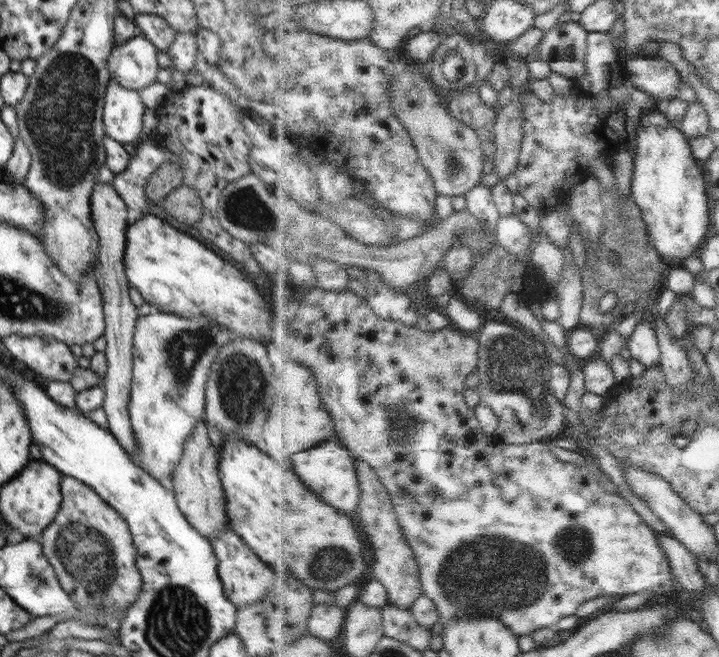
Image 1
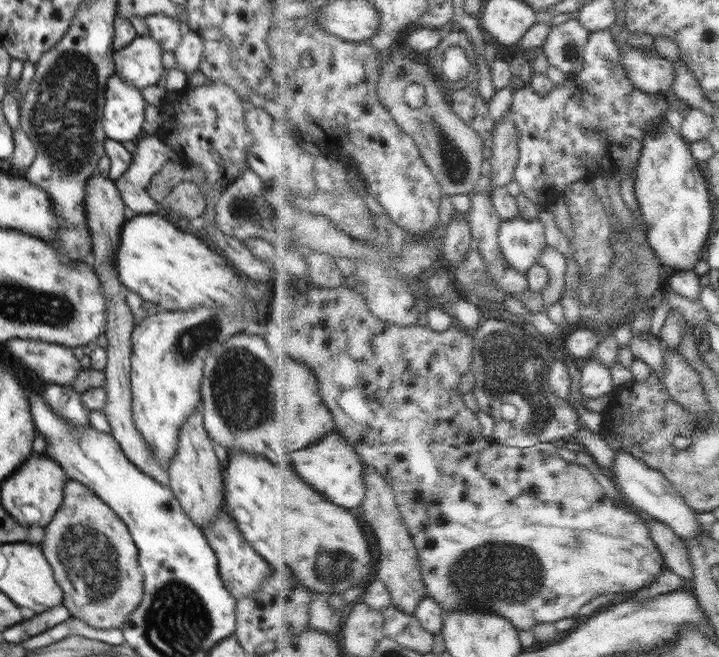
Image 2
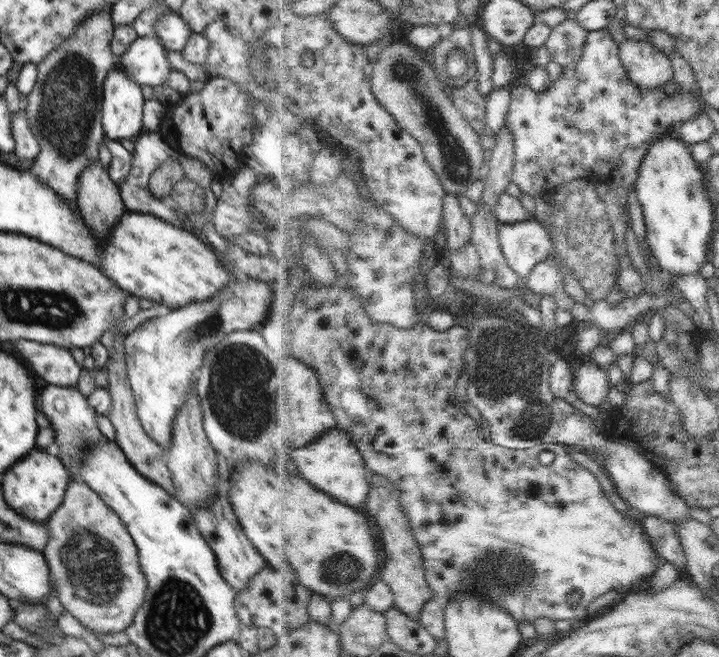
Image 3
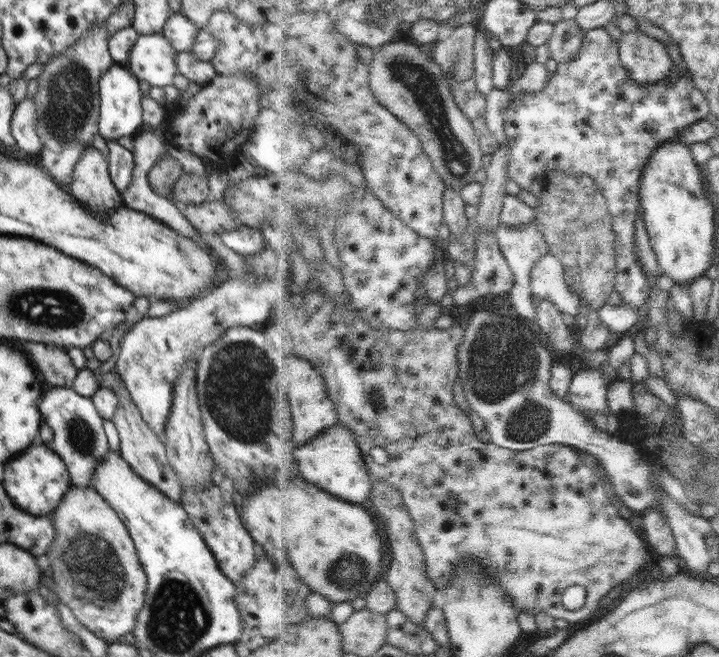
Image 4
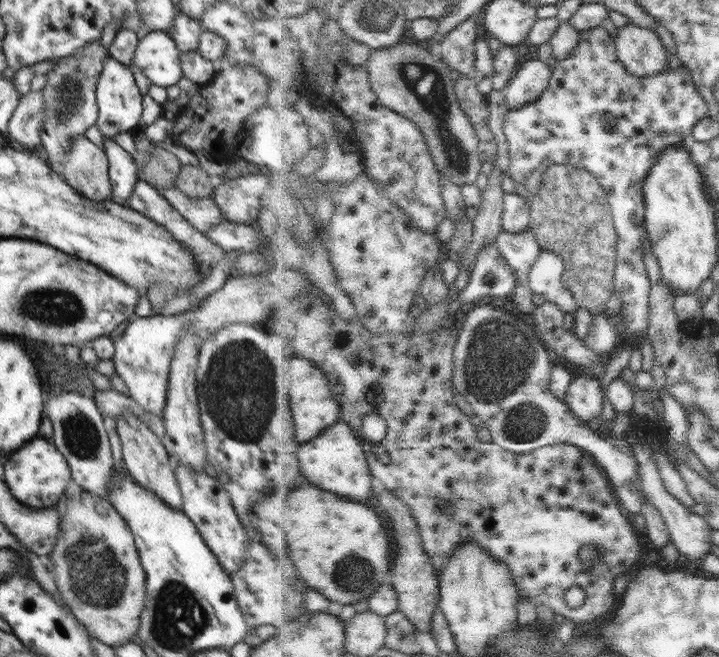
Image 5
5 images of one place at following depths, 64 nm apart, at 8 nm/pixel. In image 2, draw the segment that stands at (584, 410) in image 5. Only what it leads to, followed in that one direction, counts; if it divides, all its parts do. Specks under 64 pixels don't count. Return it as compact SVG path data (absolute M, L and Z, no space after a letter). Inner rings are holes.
M598 360L590 361L583 368L581 392L585 398L598 399L615 390L614 374L610 365Z

